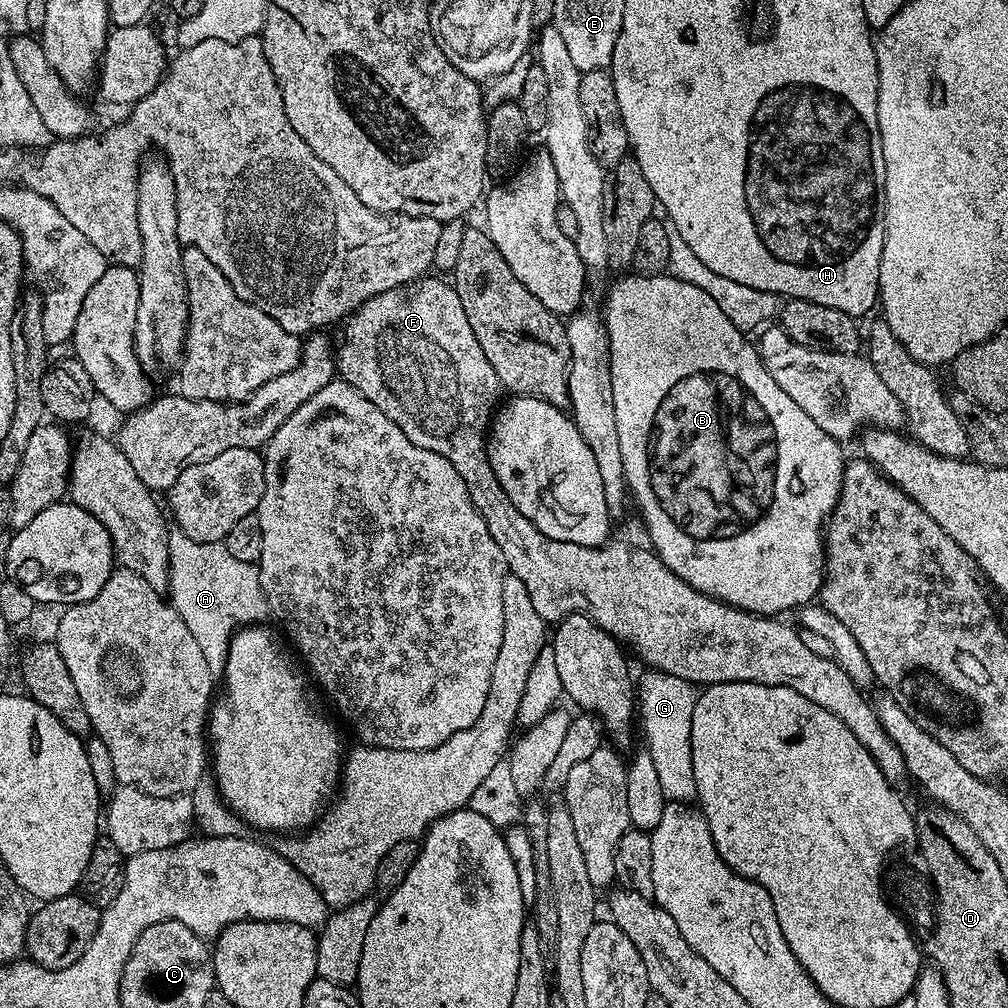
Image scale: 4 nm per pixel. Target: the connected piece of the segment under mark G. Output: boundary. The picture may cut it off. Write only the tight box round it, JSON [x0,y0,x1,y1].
[638,671,698,804]

